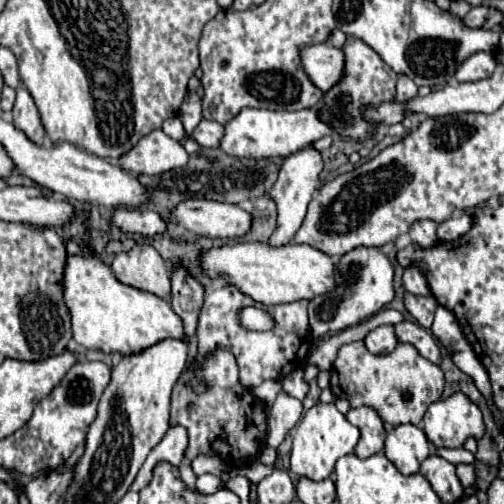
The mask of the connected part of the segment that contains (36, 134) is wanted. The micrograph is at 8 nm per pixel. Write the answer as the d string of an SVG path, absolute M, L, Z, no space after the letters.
M21 85L17 87L17 99L13 107L13 123L17 129L21 129L31 141L43 143L45 141L45 129L37 111L37 105L31 97L31 93Z

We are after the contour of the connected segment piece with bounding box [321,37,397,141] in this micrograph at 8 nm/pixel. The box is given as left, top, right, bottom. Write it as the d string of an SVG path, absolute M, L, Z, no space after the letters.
M347 37L343 47L345 53L345 77L339 85L335 85L329 93L325 93L325 105L321 107L321 119L341 135L357 141L365 141L373 133L373 125L363 121L361 107L365 103L377 105L381 101L391 101L395 97L395 79L397 73L383 63L383 59L361 39Z

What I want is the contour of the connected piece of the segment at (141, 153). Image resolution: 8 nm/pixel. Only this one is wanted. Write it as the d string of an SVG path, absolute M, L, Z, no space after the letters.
M155 129L139 139L131 151L123 153L117 159L117 167L135 175L159 175L185 165L187 159L189 155L179 141L171 139L161 129Z

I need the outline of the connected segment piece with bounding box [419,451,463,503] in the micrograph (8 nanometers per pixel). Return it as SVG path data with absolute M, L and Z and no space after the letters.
M431 451L431 455L421 463L419 473L427 477L433 491L443 503L453 503L463 495L463 487L455 475L455 465Z

